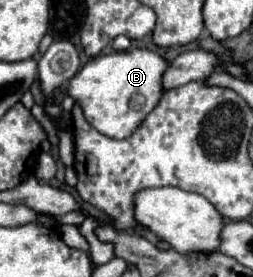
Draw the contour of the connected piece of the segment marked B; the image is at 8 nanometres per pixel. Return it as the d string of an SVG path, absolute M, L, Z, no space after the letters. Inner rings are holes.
M147 48L101 54L91 58L83 70L69 80L67 94L79 100L83 114L93 128L109 138L123 140L129 138L139 128L139 122L143 122L159 104L159 98L163 96L163 78L159 78L159 74L163 74L163 70L167 70L167 60Z

